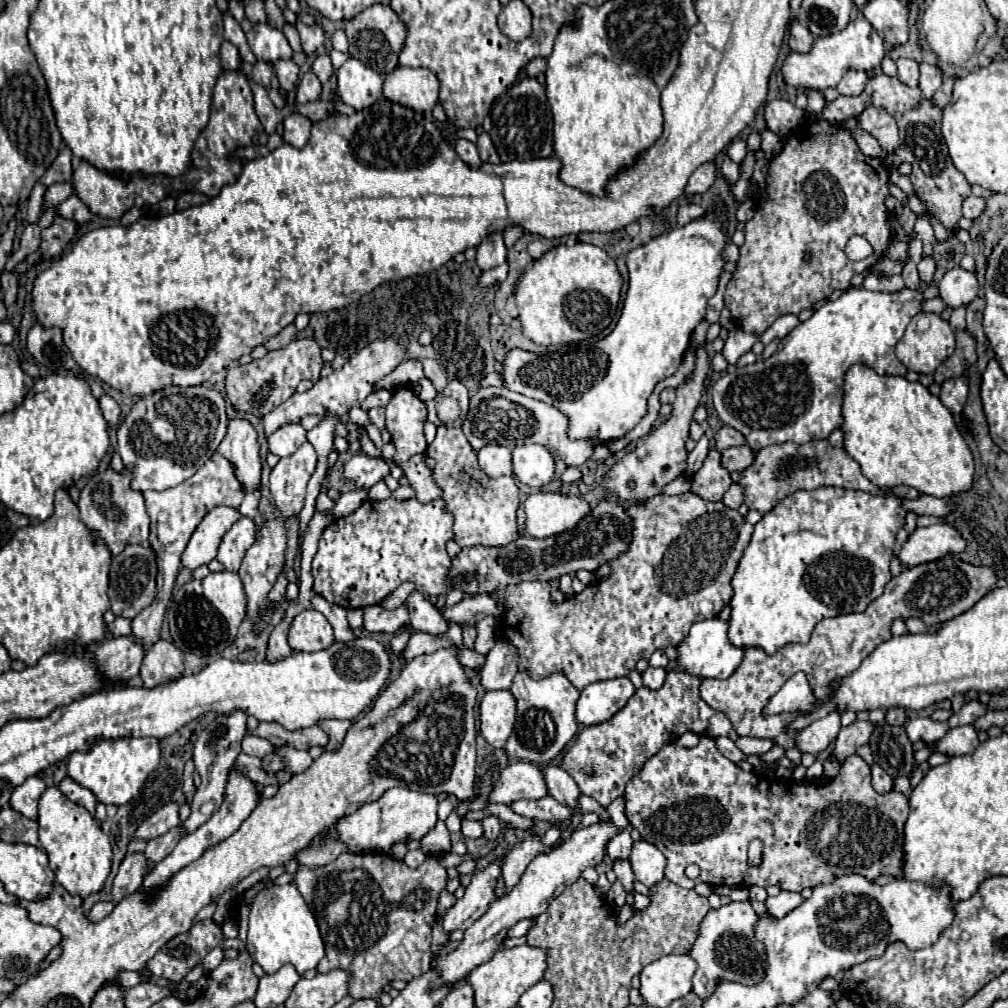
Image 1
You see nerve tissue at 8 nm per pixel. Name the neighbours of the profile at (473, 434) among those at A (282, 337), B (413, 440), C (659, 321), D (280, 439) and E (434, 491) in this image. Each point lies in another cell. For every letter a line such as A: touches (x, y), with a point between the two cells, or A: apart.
A: apart
B: apart
C: touches (558, 410)
D: apart
E: apart

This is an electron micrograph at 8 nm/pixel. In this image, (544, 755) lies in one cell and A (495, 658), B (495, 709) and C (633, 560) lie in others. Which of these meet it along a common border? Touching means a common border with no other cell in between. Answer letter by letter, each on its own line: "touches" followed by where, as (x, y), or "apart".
A: touches (512, 680)
B: touches (515, 716)
C: touches (548, 676)

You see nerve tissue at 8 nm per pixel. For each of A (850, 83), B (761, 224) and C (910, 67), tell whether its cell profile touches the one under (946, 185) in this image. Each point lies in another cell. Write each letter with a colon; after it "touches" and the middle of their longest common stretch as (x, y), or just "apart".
A: touches (861, 92)
B: touches (826, 121)
C: touches (906, 84)

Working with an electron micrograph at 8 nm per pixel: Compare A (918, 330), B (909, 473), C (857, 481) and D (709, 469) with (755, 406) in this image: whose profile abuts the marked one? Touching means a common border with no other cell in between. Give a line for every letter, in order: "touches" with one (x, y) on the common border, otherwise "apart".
A: touches (900, 338)
B: touches (845, 376)
C: touches (792, 442)
D: apart

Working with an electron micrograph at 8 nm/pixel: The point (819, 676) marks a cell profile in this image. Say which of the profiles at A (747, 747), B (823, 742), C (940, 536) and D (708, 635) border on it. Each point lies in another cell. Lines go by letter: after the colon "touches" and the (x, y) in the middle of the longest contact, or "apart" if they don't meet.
A: touches (758, 738)
B: touches (795, 738)
C: touches (934, 560)
D: touches (731, 674)

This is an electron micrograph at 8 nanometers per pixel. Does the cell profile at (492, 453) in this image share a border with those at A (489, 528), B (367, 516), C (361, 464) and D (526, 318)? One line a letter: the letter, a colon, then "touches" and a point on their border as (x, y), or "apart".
A: touches (486, 473)
B: apart
C: apart
D: apart

